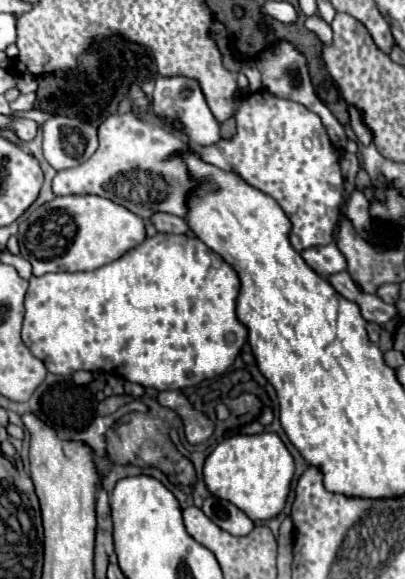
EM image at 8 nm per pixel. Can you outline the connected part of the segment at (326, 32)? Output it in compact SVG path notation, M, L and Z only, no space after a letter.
M314 16L314 18L308 18L306 20L306 28L310 28L320 40L322 44L332 44L332 28L320 18L320 16Z

